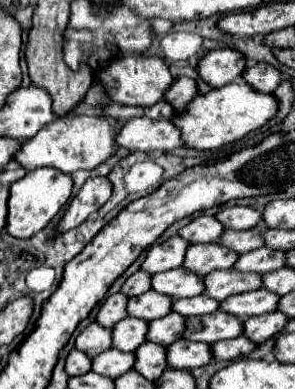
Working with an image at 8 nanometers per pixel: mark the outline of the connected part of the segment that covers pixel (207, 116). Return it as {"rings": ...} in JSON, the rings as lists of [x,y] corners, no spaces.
{"rings":[[[241,79],[219,89],[211,89],[207,95],[197,95],[185,113],[175,115],[175,125],[179,125],[183,133],[185,147],[217,149],[243,139],[251,131],[261,129],[269,119],[275,117],[277,109],[279,101],[273,93],[259,93]]]}

